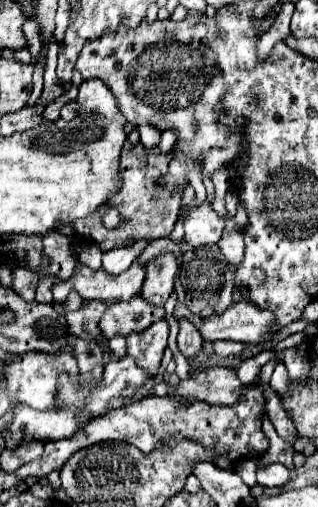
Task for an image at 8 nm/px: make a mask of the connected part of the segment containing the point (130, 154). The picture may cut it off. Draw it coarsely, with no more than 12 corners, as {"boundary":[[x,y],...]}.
{"boundary":[[126,140],[120,156],[122,224],[102,226],[104,252],[126,240],[156,240],[174,230],[182,192],[162,190],[170,154]]}

